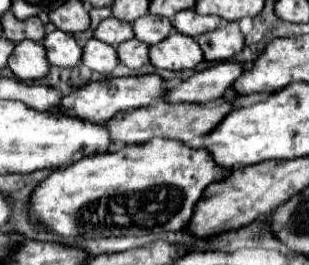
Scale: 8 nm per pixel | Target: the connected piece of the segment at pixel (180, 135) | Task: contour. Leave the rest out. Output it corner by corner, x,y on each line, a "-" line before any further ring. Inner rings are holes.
217,98
217,102
209,102
209,104
169,104
157,100
149,106
123,112
121,116
113,116
113,120
107,120
105,126
109,128
109,138
113,146
145,144
153,136
157,136
157,138
179,140
191,148
197,148
201,140
231,112
231,108
233,102
227,102
225,98

